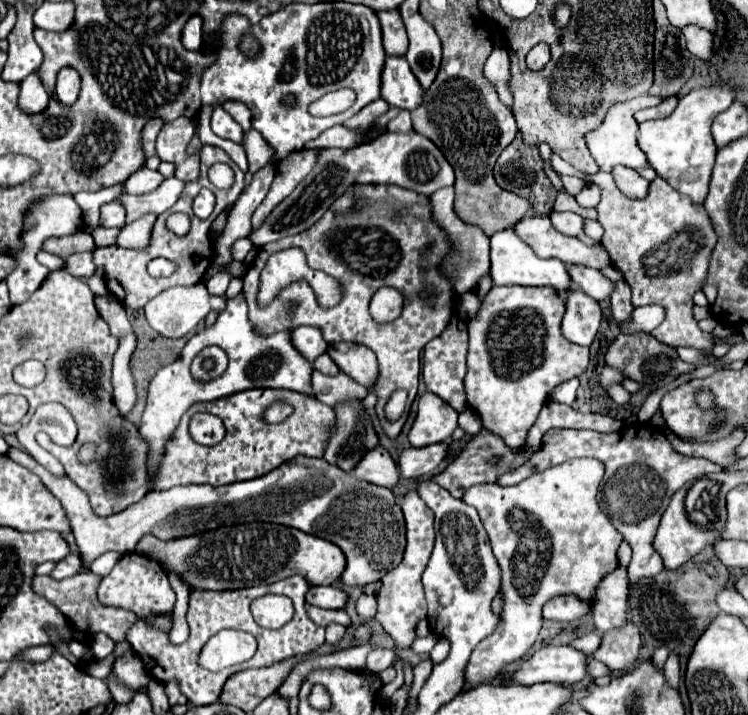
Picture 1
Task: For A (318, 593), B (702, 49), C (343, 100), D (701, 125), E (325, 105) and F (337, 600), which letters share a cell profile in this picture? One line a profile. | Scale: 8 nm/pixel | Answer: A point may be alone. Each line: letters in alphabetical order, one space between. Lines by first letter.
A F
B
C E
D

